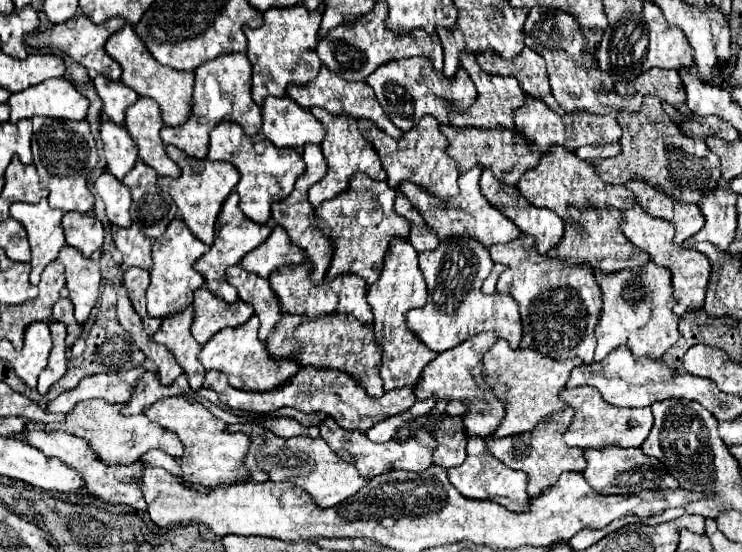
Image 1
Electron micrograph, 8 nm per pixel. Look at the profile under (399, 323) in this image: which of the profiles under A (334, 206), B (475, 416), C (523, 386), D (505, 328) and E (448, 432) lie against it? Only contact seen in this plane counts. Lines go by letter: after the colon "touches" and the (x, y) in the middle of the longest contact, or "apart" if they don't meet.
A: touches (385, 255)
B: touches (423, 369)
C: apart
D: touches (420, 307)
E: apart

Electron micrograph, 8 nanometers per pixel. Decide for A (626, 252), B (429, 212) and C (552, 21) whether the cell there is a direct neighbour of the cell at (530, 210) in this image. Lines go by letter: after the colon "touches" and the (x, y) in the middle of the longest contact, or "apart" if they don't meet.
A: touches (560, 240)
B: touches (493, 204)
C: apart

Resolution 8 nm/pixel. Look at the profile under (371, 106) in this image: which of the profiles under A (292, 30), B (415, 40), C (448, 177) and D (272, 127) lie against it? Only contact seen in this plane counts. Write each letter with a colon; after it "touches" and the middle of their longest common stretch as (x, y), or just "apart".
A: touches (302, 84)
B: touches (339, 74)
C: touches (381, 129)
D: touches (297, 102)

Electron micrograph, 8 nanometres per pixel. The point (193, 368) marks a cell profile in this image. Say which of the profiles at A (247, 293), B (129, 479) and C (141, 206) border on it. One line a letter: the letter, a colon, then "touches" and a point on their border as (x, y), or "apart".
A: apart
B: apart
C: apart

